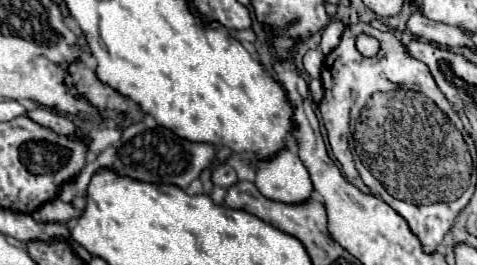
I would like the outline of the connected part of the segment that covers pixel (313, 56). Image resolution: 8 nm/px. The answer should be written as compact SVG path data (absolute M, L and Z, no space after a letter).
M308 50L302 58L304 70L312 76L312 78L320 78L320 70L322 70L322 62L324 62L324 54L318 50Z

